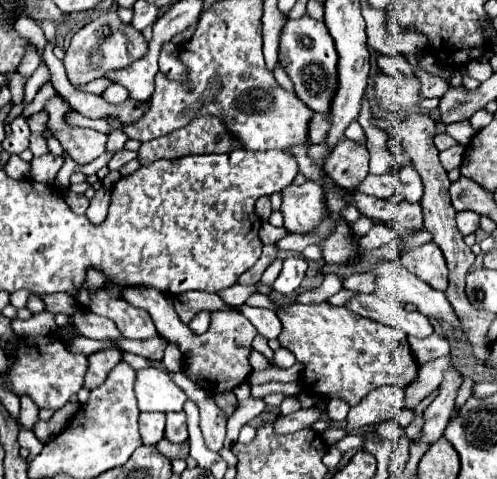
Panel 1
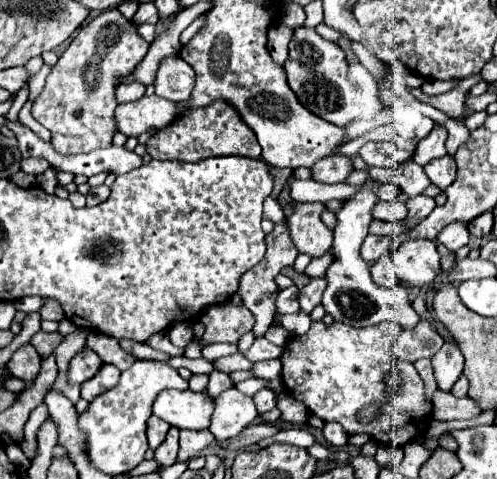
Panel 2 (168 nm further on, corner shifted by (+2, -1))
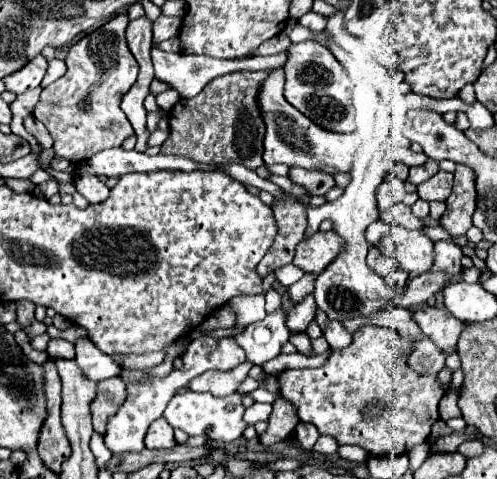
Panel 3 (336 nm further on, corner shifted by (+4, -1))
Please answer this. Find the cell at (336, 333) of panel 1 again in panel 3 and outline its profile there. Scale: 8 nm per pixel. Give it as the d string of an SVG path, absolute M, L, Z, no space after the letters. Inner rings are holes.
M361 326L353 334L353 342L343 350L333 350L327 362L319 368L303 368L303 370L285 370L277 376L281 396L293 402L297 408L301 422L311 422L319 428L321 434L333 436L339 446L357 444L365 448L371 456L393 456L409 452L415 444L427 440L433 422L439 418L437 404L443 398L445 390L439 386L435 376L419 376L407 364L405 340L397 336L395 330L383 326ZM367 402L383 402L387 408L383 416L375 422L369 422L361 416L361 408Z

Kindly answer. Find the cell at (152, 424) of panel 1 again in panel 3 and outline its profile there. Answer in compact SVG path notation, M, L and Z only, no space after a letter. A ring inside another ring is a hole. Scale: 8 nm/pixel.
M157 418L145 436L145 446L149 450L167 450L175 446L175 438L173 438L173 428L167 424L165 418Z

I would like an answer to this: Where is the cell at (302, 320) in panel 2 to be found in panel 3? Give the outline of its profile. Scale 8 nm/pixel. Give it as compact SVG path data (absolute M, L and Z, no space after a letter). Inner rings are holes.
M299 332L299 334L291 336L289 342L295 344L295 348L297 348L301 354L309 354L309 352L311 352L311 340L309 340L309 336L307 336L305 332Z

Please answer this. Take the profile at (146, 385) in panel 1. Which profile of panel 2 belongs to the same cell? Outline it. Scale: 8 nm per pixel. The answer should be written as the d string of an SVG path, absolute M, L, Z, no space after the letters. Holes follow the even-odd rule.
M165 390L153 404L153 414L179 430L207 430L215 400L205 392Z

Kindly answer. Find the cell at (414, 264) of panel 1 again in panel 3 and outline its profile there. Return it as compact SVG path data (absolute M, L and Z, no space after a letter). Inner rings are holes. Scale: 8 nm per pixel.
M393 226L393 230L377 242L379 250L385 256L399 260L399 266L405 272L421 274L433 266L433 240L429 240L419 230L407 230L403 226Z

